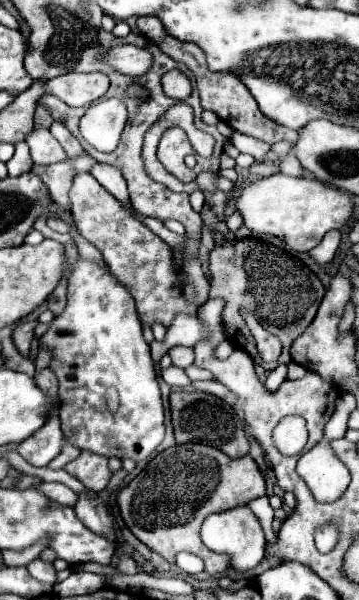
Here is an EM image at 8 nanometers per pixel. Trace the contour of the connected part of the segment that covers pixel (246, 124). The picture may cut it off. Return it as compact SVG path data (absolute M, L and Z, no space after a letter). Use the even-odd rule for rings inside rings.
M145 17L145 21L143 21L143 23L137 23L137 25L139 25L141 33L143 33L147 39L155 41L155 45L159 45L159 49L163 49L163 53L167 53L171 59L175 59L175 61L179 61L179 63L185 63L185 65L191 69L191 73L193 73L195 79L197 79L197 89L199 89L199 95L201 95L203 109L209 109L209 111L217 113L217 117L223 119L223 121L235 121L235 123L229 123L235 131L245 133L245 135L251 135L251 137L255 137L255 139L261 139L261 141L265 141L265 143L269 143L269 145L273 145L273 143L277 143L277 141L281 141L281 139L285 139L285 141L289 141L291 145L295 145L295 141L299 139L299 131L291 131L291 129L281 127L279 123L267 119L267 117L259 111L257 103L253 101L253 95L247 91L247 87L243 85L243 81L241 81L235 73L225 73L225 71L213 73L213 71L209 71L207 61L205 61L205 53L203 53L195 43L181 43L181 41L177 41L175 37L171 37L171 35L165 31L163 23L161 23L157 17Z

